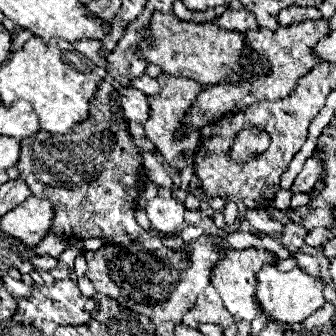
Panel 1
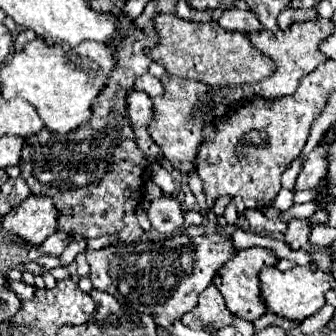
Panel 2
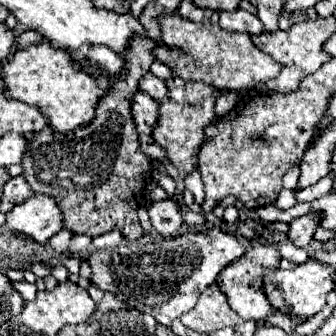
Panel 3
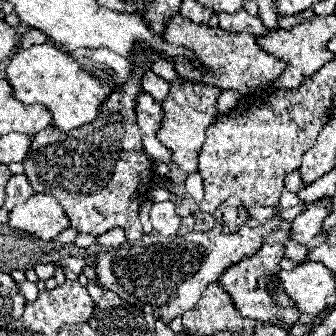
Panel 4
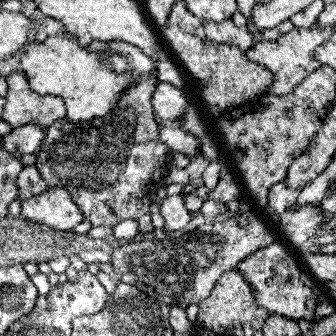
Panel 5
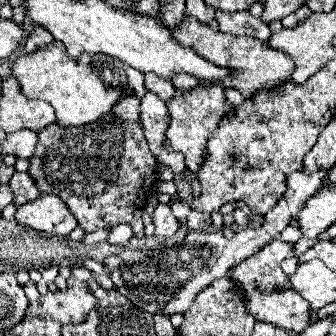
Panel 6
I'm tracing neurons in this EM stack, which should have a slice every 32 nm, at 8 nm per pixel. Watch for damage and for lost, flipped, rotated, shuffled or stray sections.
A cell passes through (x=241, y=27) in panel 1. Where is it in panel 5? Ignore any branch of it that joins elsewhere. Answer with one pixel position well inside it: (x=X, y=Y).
(x=226, y=33)

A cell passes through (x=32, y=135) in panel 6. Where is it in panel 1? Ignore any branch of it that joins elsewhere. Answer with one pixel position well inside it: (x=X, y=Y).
(x=3, y=153)

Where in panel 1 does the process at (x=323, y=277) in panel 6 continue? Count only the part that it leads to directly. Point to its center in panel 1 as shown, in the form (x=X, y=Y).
(x=287, y=298)

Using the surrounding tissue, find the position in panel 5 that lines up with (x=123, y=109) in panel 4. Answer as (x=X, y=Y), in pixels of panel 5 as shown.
(x=136, y=100)

